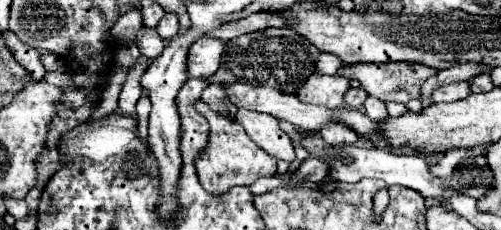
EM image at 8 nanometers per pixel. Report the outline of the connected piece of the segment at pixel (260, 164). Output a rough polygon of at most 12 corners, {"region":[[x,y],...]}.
{"region":[[204,101],[210,137],[194,159],[214,195],[276,175],[276,159]]}

